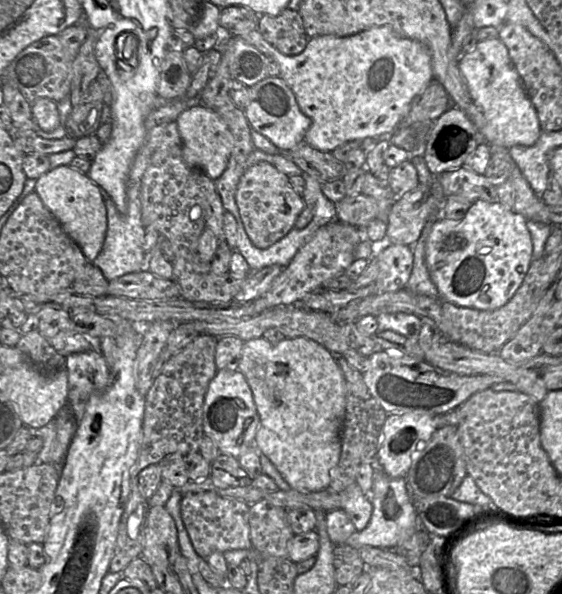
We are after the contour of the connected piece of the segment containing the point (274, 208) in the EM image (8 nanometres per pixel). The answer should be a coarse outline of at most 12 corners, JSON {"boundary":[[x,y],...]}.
{"boundary":[[264,161],[235,200],[260,249],[294,228],[304,208],[289,177]]}

